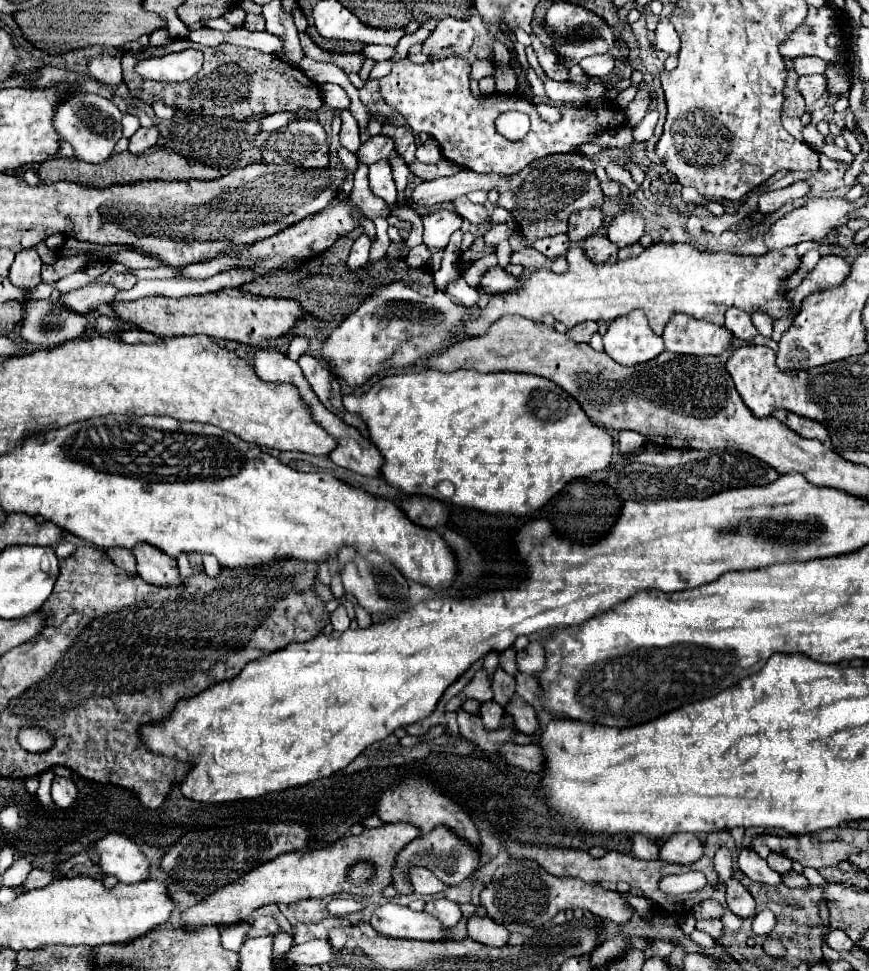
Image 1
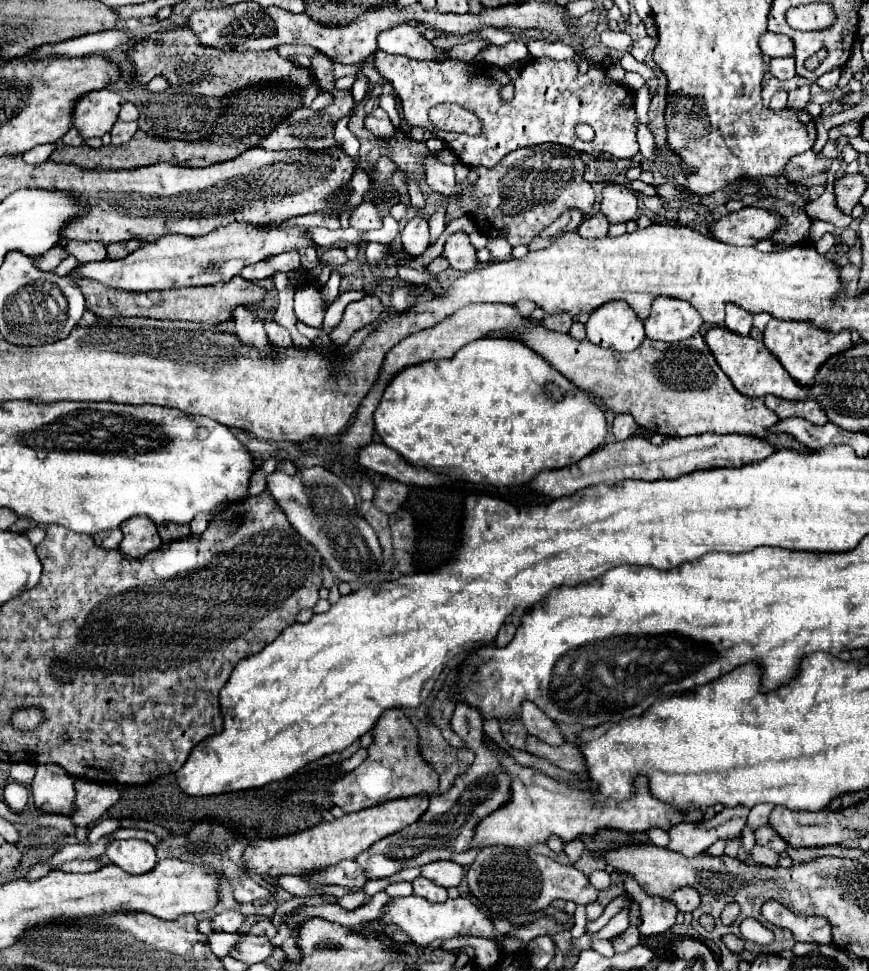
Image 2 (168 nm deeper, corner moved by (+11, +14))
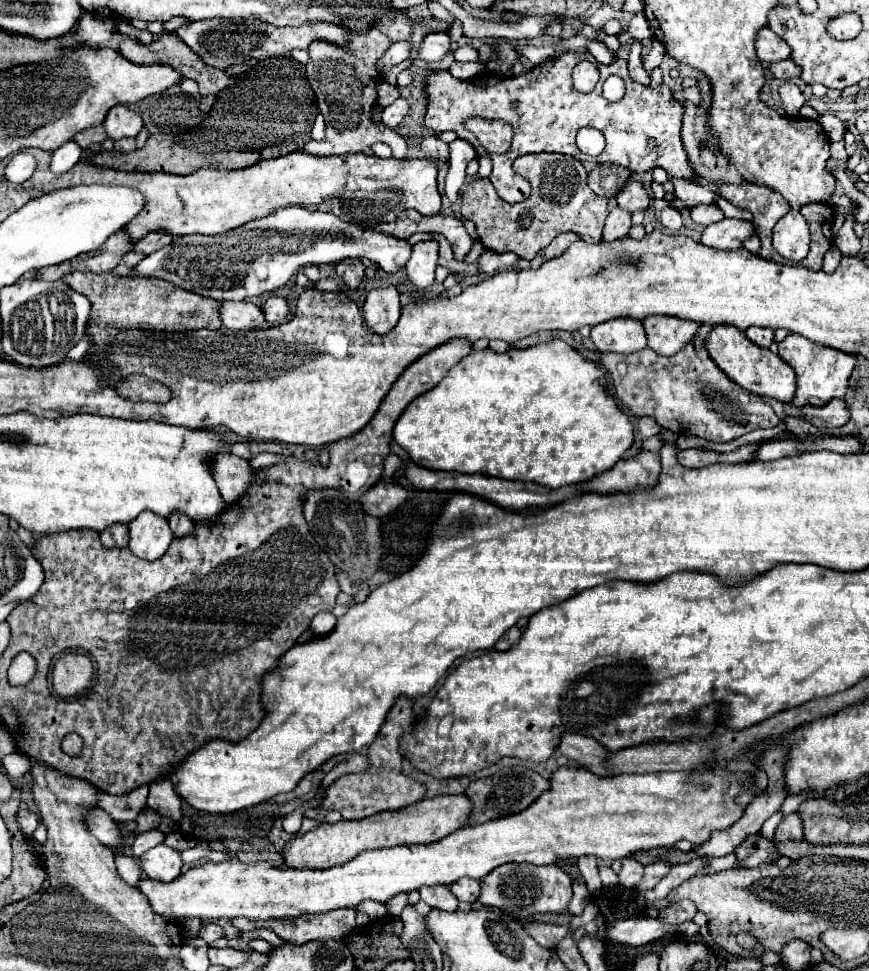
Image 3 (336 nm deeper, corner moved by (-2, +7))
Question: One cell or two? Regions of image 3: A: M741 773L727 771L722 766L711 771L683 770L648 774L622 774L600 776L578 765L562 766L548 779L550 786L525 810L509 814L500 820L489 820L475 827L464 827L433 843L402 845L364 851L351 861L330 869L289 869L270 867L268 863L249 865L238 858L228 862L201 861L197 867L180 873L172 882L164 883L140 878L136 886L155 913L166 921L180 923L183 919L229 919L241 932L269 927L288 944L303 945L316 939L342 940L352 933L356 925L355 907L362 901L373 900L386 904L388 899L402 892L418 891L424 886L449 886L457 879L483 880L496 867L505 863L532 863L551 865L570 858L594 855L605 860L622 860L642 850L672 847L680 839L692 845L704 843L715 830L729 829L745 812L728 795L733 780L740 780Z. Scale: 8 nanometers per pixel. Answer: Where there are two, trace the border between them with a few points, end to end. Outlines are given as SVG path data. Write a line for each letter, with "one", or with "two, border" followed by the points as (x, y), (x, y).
A: two, border (354, 908), (340, 907), (325, 913), (303, 913), (297, 917), (236, 917), (230, 920)

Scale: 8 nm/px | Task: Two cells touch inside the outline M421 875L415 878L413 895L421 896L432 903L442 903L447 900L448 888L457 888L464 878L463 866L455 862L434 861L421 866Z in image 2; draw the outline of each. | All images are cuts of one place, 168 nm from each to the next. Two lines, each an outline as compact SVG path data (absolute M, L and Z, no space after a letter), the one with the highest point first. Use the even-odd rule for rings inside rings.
M434 861L425 866L421 866L421 875L431 880L432 883L438 884L444 888L457 888L464 878L463 866L459 866L455 862Z
M423 875L416 877L411 884L413 884L413 895L421 896L432 903L442 903L449 898L447 888L432 883Z

